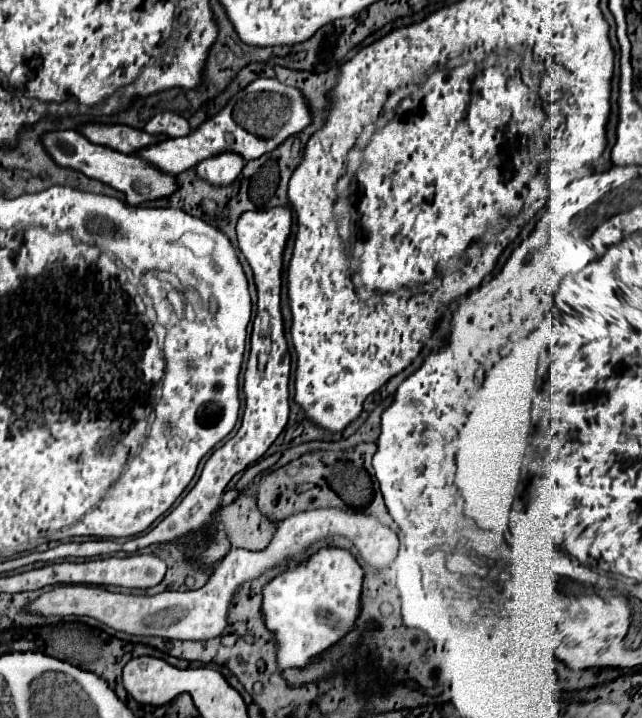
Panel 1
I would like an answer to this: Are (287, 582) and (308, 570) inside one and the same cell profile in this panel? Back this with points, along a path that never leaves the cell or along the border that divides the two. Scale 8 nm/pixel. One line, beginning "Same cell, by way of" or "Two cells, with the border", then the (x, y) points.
Same cell, by way of (298, 579)

